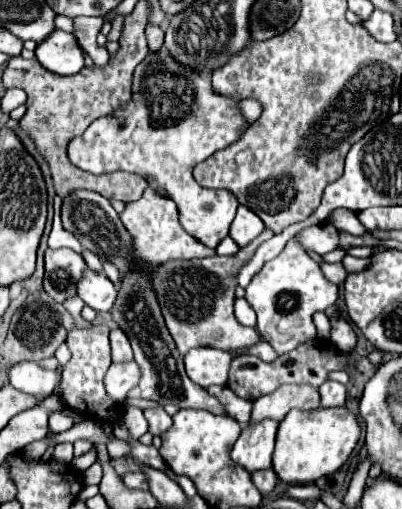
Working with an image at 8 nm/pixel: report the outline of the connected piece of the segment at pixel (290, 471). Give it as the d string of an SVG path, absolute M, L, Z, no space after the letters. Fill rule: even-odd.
M317 408L311 412L291 410L279 422L277 442L273 452L273 470L285 484L311 484L321 476L337 472L351 456L361 428L357 418L347 408Z

